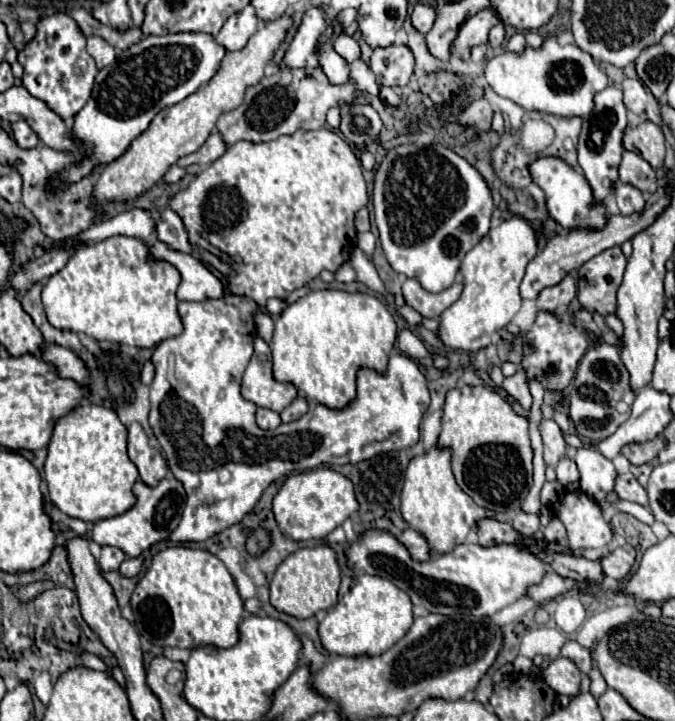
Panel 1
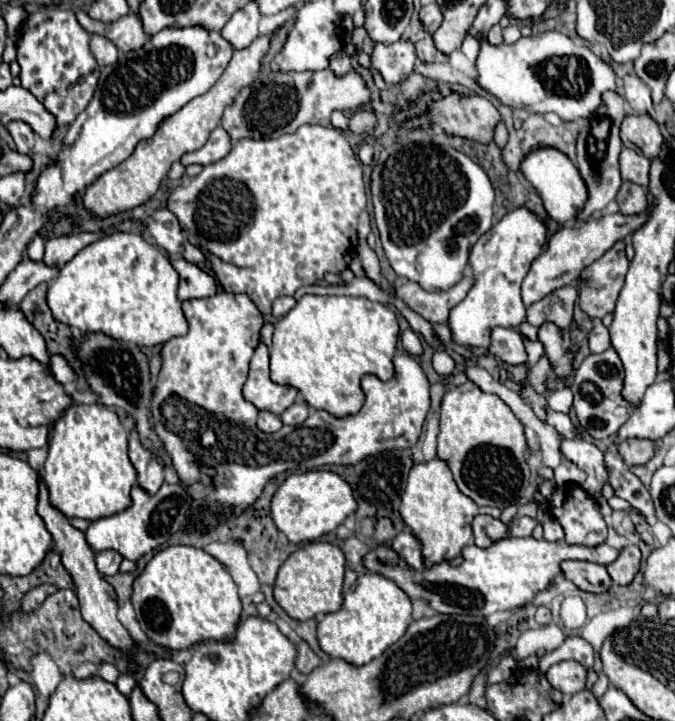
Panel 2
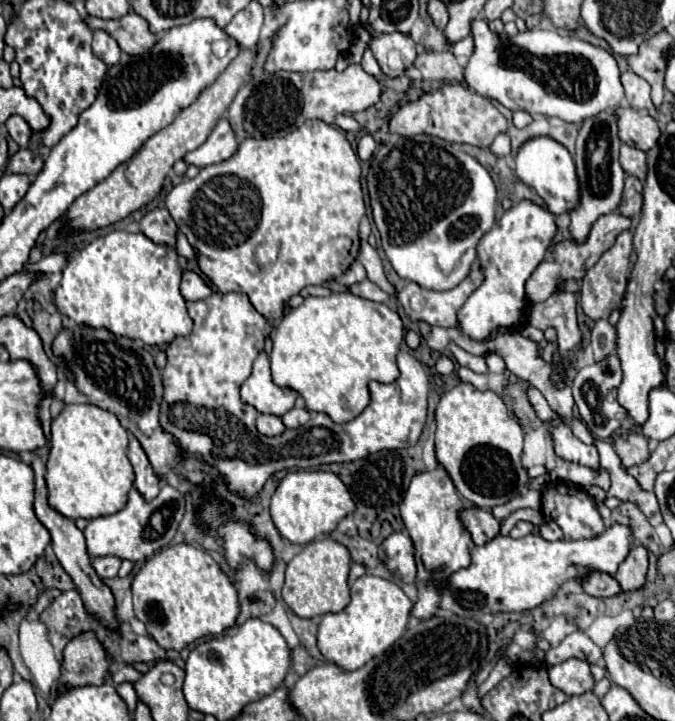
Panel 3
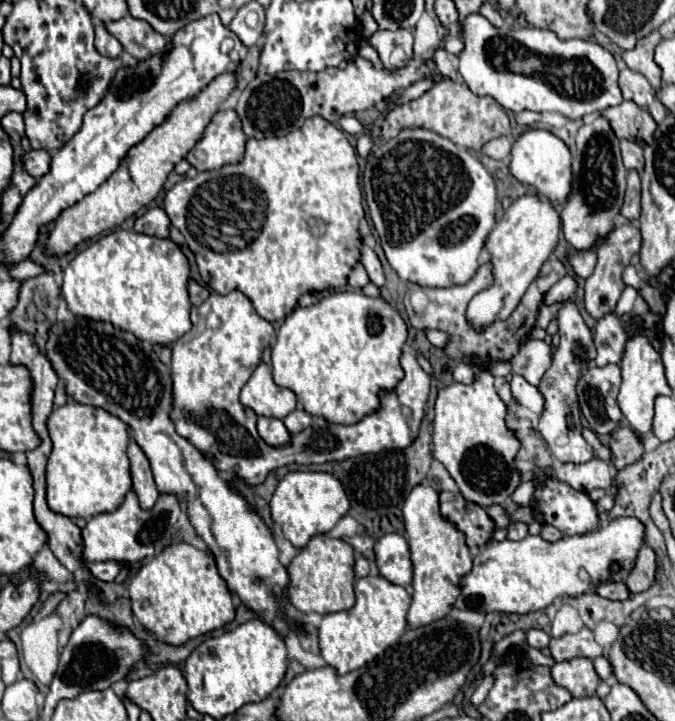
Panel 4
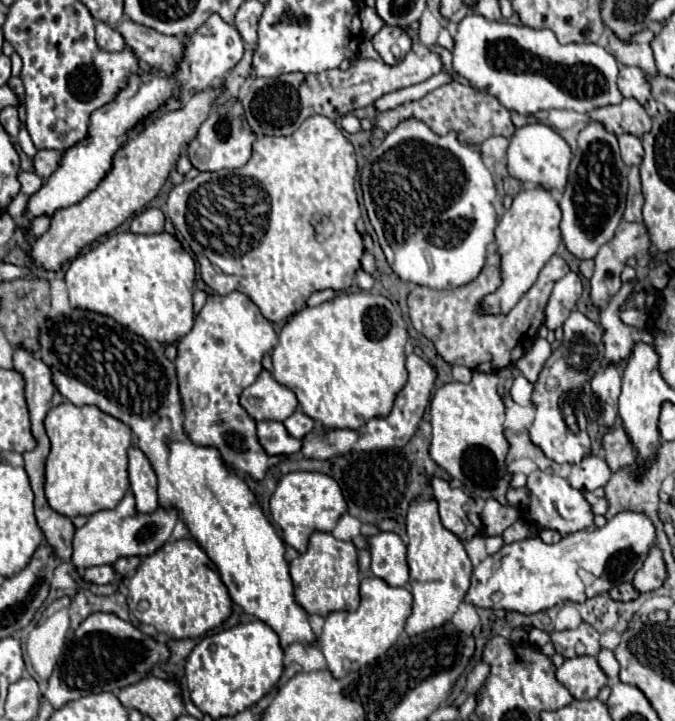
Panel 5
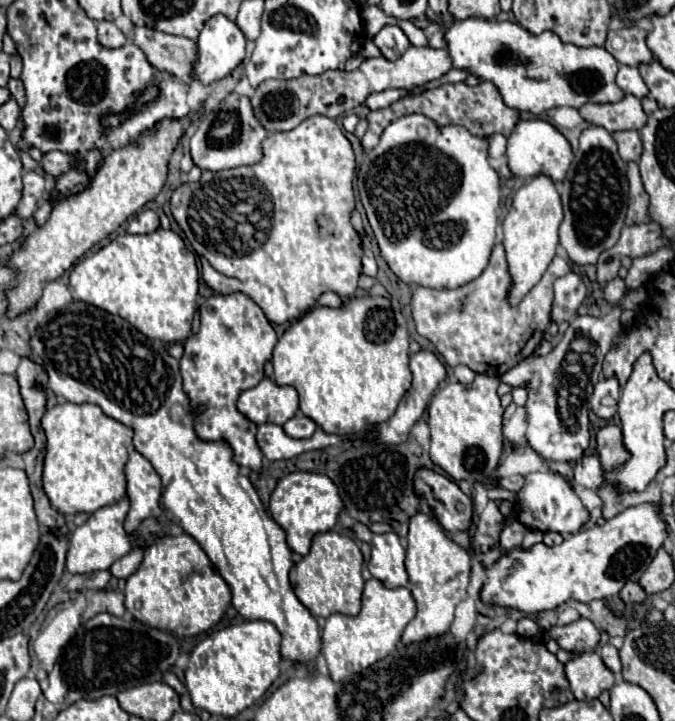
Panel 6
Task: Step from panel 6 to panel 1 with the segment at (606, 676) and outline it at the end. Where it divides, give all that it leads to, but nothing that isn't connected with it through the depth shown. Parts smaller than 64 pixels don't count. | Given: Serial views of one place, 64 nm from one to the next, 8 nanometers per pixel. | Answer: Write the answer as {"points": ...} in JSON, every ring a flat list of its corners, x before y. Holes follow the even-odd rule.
{"points":[[564,658,564,660,552,660,552,664,542,672,542,676,544,676,544,682,552,690,556,690,558,694,576,696,580,692,582,672,568,658]]}

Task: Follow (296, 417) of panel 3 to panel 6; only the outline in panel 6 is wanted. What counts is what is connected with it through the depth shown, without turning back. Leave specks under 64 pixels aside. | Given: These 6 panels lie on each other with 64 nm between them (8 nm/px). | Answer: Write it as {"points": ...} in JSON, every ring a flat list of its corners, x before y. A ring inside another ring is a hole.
{"points":[[296,414,294,418,290,418,282,428,290,438,298,438,298,440,312,438,312,434,316,432,316,424,302,414]]}

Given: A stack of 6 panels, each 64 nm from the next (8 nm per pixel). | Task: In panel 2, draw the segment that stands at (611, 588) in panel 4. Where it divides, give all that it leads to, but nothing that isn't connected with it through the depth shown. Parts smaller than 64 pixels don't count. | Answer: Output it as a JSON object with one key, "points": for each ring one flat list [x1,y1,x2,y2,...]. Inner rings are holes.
{"points":[[568,560,564,562,564,576,572,580,580,590,592,594,604,594,612,588,612,578,608,576,606,568,600,568,600,564]]}

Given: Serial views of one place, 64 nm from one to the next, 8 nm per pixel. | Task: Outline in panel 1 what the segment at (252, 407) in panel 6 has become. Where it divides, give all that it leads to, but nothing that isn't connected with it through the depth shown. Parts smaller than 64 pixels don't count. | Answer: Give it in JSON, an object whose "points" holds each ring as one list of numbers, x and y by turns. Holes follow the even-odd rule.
{"points":[[256,336,252,360,244,372,242,396,256,406,274,412,282,412,298,396,298,390,292,384,276,382,272,378,272,354,260,336]]}

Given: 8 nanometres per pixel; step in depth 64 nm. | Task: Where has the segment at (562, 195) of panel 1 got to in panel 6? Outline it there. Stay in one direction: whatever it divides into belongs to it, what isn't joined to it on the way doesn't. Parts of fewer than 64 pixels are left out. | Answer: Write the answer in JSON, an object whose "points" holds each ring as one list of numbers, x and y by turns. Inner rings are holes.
{"points":[[520,120,508,138,508,166,514,176,530,180,532,176,544,172,552,176,552,180,560,182,566,176,566,170,572,162,572,148,570,142,548,122,548,120]]}

